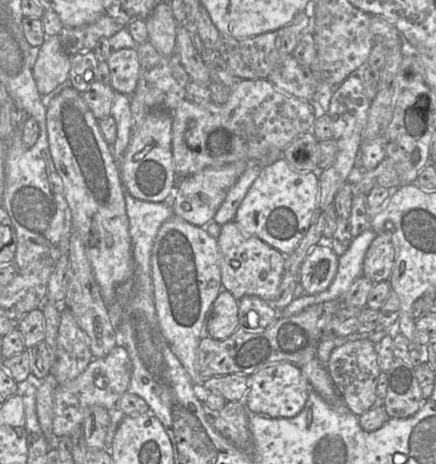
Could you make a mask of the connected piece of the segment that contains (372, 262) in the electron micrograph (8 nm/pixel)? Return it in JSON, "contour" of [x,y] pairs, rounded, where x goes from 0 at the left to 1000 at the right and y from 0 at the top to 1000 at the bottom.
{"contour":[[[899,498],[867,504],[849,526],[833,565],[833,593],[858,610],[894,599],[906,563]]]}

